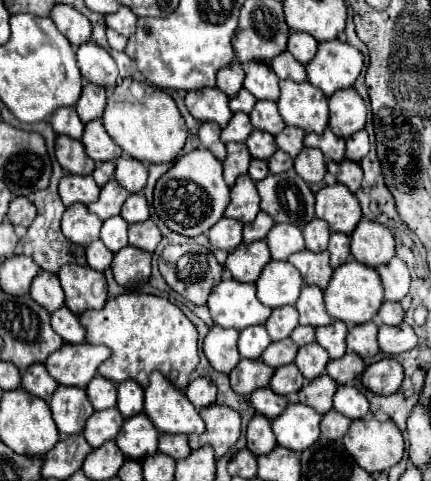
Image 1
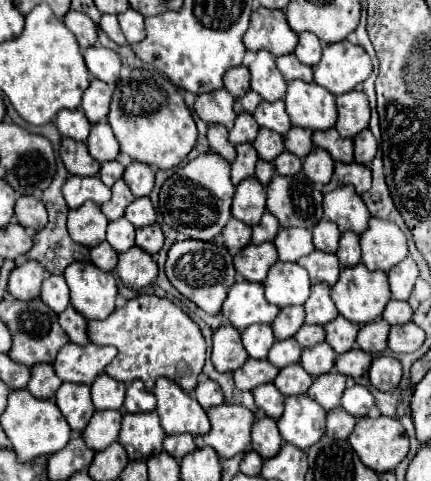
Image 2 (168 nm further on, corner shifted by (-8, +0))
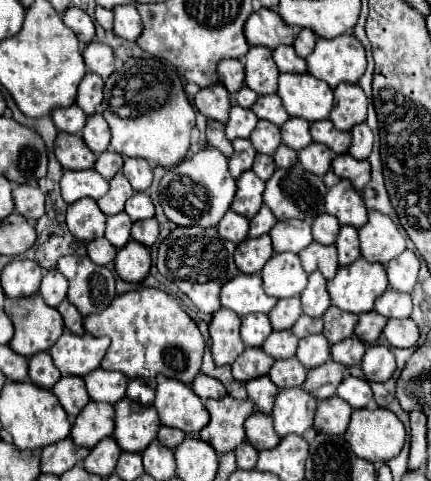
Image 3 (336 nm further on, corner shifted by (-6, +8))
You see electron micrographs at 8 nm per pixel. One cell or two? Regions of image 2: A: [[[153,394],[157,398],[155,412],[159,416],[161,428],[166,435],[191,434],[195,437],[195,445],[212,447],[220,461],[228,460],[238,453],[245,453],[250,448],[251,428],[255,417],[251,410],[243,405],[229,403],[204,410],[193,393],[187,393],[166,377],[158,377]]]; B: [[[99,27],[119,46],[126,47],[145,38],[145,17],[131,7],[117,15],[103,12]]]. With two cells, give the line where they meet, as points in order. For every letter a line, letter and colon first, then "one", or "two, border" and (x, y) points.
A: two, border (207, 411), (210, 429), (206, 433), (195, 437)
B: two, border (117, 15), (116, 19), (121, 32), (129, 44)

